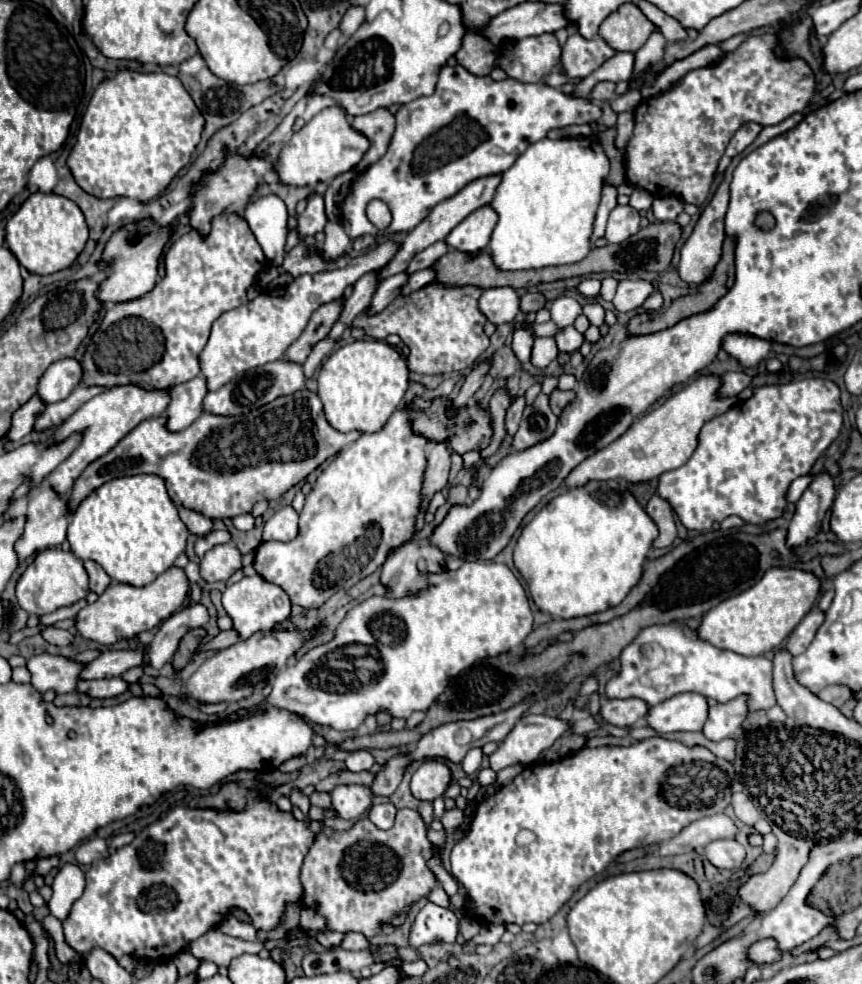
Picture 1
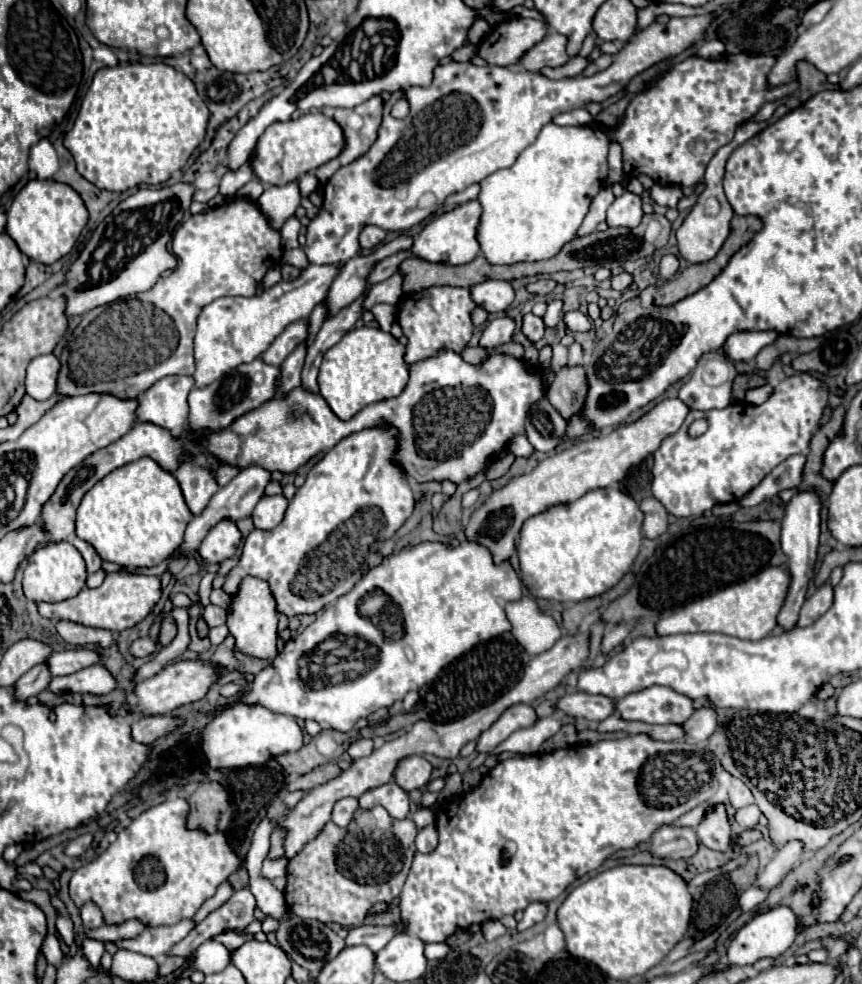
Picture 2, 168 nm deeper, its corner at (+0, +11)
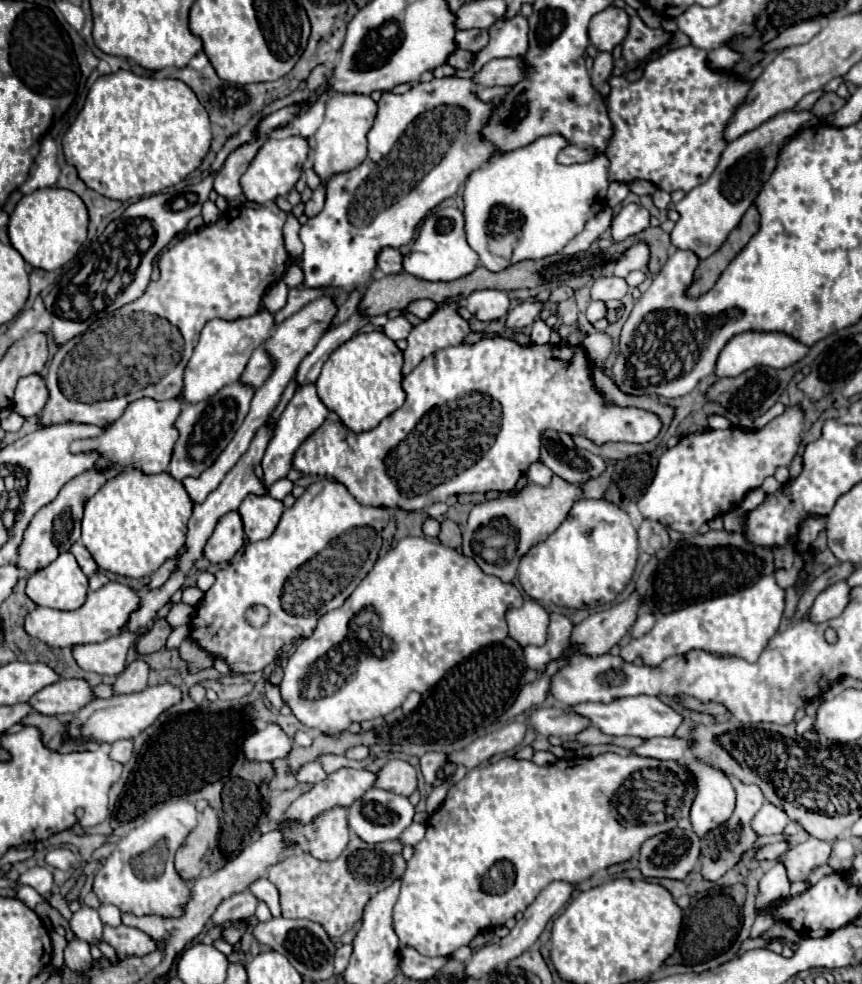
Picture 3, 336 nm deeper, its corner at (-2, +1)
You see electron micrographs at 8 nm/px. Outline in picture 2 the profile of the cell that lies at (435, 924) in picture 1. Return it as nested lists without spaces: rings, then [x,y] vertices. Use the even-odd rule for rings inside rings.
[[[396,922],[392,926],[352,928],[346,938],[346,946],[368,946],[372,952],[378,952],[390,942],[390,936],[394,936],[394,932],[398,932],[398,928],[402,928],[402,922]]]

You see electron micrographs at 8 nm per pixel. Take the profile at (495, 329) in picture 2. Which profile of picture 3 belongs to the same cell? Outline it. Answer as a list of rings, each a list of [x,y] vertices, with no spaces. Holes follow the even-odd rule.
[[[530,300],[530,302],[516,304],[508,312],[506,326],[512,328],[512,330],[522,330],[524,326],[528,326],[528,324],[532,324],[536,320],[536,316],[542,310],[542,306],[544,306],[544,302],[540,302],[540,300]]]

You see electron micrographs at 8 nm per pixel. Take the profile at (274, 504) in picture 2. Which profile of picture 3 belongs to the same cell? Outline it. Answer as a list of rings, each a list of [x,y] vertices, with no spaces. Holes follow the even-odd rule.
[[[248,494],[244,502],[240,504],[240,516],[244,522],[244,534],[250,542],[270,538],[272,532],[278,526],[278,520],[284,512],[284,506],[280,500],[272,496],[260,496]]]

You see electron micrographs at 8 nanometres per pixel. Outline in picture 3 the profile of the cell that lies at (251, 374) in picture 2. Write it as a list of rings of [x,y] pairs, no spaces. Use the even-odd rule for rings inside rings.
[[[232,382],[224,386],[222,390],[218,390],[212,398],[198,404],[184,406],[184,410],[180,412],[176,420],[178,440],[176,440],[176,446],[172,448],[172,460],[168,468],[172,478],[180,482],[188,476],[198,478],[204,470],[208,470],[208,466],[212,466],[212,462],[216,462],[218,454],[230,444],[230,440],[234,438],[234,432],[244,422],[254,392],[256,392],[254,388],[244,386],[242,382]]]

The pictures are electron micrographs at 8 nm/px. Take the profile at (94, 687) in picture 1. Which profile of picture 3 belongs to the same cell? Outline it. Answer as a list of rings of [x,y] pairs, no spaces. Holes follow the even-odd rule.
[[[58,680],[36,692],[28,704],[34,712],[44,716],[66,716],[78,712],[92,698],[92,688],[86,680]]]

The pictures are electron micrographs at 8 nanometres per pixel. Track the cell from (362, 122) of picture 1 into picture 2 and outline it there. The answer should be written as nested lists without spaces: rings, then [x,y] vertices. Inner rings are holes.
[[[372,96],[354,108],[336,108],[334,120],[344,130],[346,148],[338,158],[316,168],[314,176],[320,180],[320,184],[326,184],[326,180],[330,180],[338,168],[354,162],[358,156],[364,156],[370,150],[370,144],[374,144],[378,138],[378,128],[382,122],[382,98]]]

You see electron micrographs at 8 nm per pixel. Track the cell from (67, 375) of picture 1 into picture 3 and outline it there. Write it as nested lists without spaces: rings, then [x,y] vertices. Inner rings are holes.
[[[32,374],[18,380],[12,406],[22,418],[28,418],[40,414],[46,400],[48,400],[48,388],[44,380],[38,374]]]

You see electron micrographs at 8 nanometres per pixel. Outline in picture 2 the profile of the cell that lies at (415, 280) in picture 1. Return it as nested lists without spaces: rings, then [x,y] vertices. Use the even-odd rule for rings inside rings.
[[[396,272],[394,276],[390,276],[384,282],[378,282],[374,286],[368,286],[368,298],[364,300],[364,310],[370,310],[374,304],[378,302],[386,302],[386,304],[398,304],[400,296],[402,296],[402,282],[404,276],[402,272]]]

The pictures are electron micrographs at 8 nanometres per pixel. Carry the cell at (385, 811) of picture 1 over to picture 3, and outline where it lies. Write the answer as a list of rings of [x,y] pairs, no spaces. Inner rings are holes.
[[[380,788],[368,790],[364,796],[360,796],[352,806],[348,806],[348,826],[350,830],[368,844],[380,844],[386,840],[396,840],[414,818],[414,806],[406,796],[398,796]]]

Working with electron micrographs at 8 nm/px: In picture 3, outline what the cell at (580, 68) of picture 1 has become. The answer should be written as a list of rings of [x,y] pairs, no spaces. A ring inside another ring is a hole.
[[[502,58],[492,60],[484,70],[476,72],[472,76],[474,84],[478,86],[512,86],[514,82],[520,82],[524,78],[520,58]]]

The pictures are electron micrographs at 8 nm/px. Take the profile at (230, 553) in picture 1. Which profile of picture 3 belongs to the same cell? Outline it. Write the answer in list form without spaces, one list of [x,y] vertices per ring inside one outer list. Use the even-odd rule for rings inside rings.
[[[236,510],[224,514],[210,540],[204,546],[204,556],[212,562],[212,564],[220,564],[220,562],[228,562],[232,560],[232,556],[244,546],[244,530],[242,530],[242,518]]]

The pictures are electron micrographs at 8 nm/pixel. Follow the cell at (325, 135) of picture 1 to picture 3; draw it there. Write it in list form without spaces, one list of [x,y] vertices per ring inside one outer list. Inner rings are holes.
[[[288,136],[284,140],[278,138],[268,138],[258,154],[254,156],[254,160],[250,162],[248,170],[242,174],[240,178],[240,186],[242,186],[242,194],[248,202],[256,202],[256,204],[266,204],[268,200],[276,200],[278,196],[286,196],[296,180],[302,174],[302,164],[308,156],[308,140],[302,136]]]

